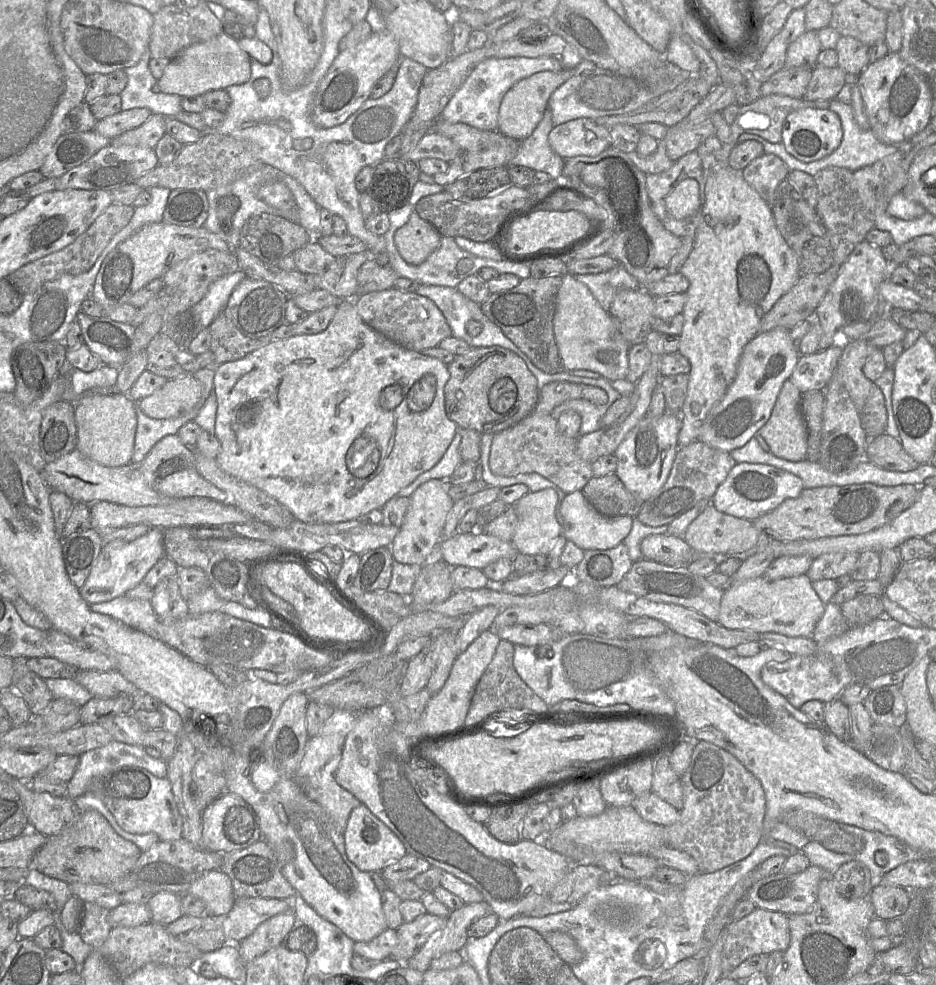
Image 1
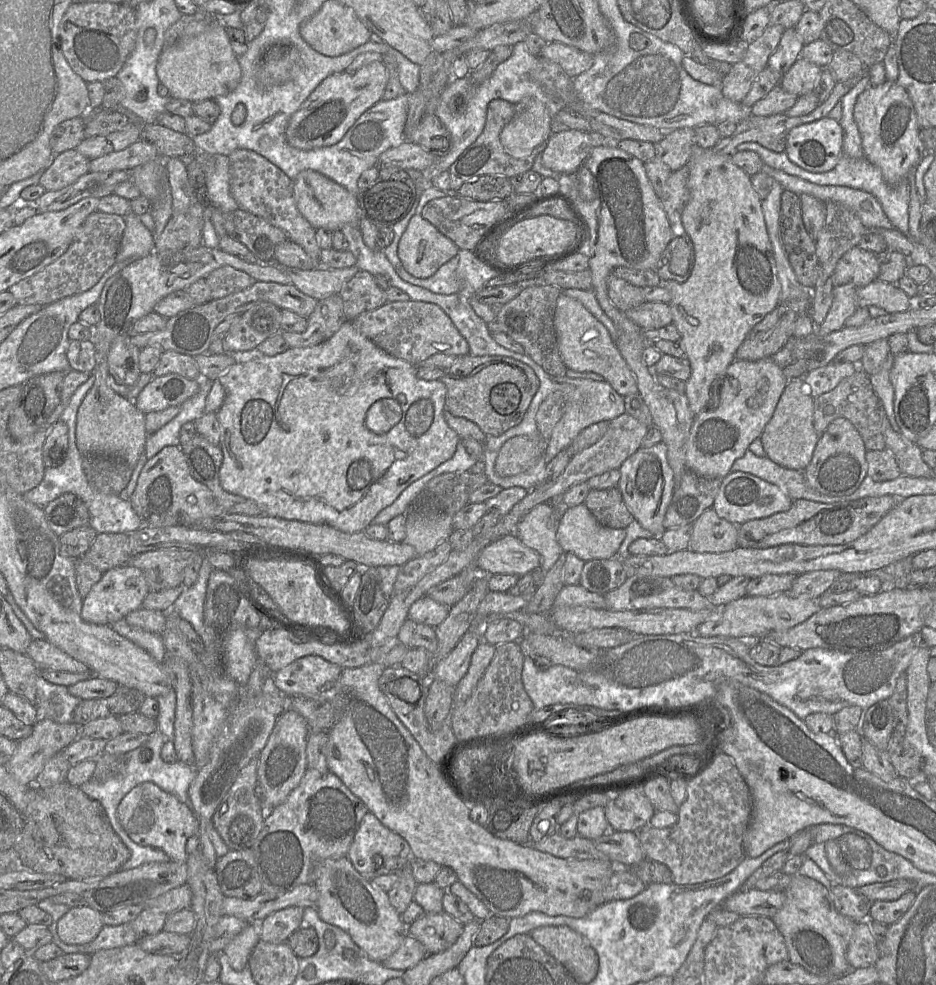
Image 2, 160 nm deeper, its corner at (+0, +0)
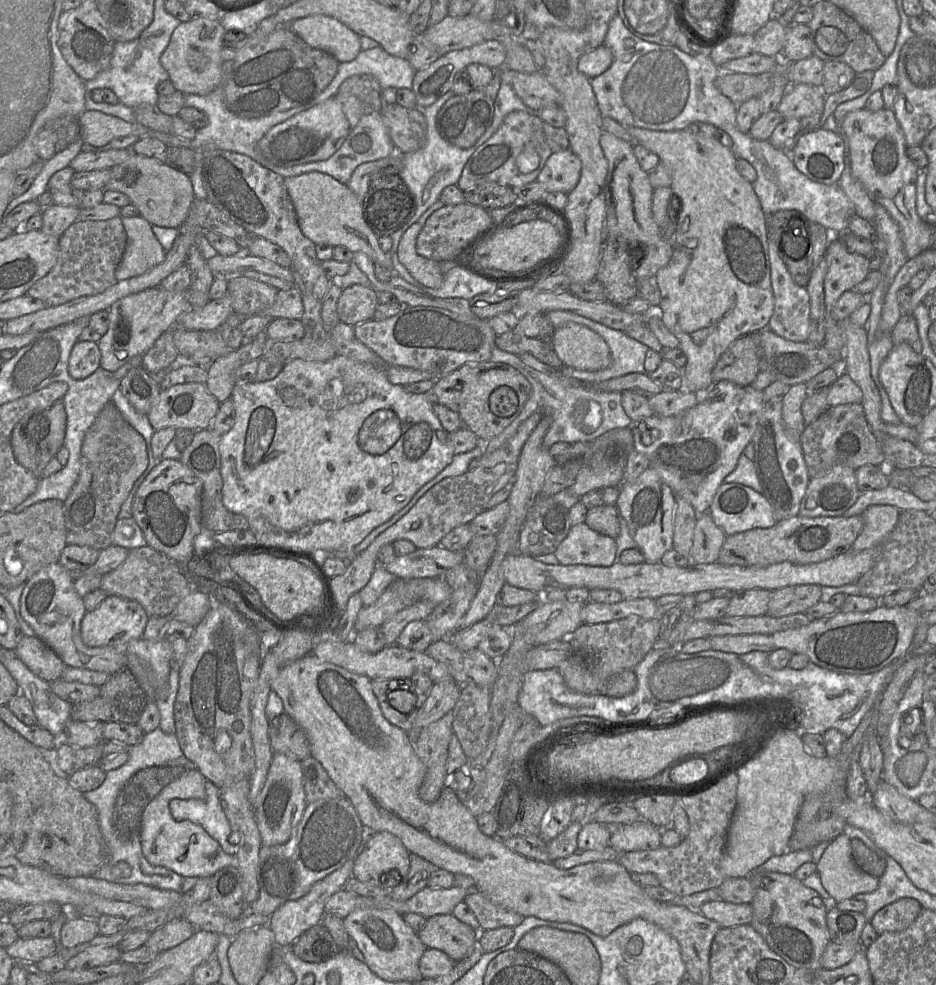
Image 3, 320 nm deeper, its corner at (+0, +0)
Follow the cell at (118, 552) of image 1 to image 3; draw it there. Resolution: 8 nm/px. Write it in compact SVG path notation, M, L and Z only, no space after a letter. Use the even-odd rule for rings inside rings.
M108 595L95 610L86 612L81 622L81 637L89 647L125 649L130 640L143 636L148 619L147 612L138 602Z

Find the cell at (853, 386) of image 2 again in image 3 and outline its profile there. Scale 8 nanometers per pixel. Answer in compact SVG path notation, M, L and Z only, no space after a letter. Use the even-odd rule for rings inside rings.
M861 403L828 407L815 421L805 427L800 442L809 478L842 464L857 470L863 465L885 466L885 456L865 418Z

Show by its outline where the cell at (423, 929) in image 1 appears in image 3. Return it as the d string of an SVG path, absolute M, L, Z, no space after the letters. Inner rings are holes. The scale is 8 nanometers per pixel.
M451 913L428 918L417 935L426 948L440 950L456 963L473 952L477 932Z

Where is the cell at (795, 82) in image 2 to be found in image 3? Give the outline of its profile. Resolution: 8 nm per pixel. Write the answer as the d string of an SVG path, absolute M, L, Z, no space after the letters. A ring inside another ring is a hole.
M791 84L782 97L778 111L784 119L803 119L824 110L826 95L821 87L808 84Z

